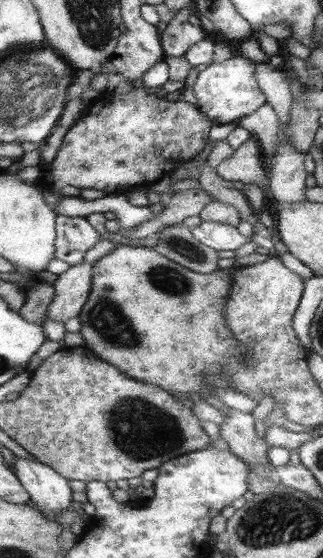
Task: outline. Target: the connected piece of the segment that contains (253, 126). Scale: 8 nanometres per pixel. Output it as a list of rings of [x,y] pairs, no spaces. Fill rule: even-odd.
[[[266,102],[254,113],[242,117],[238,125],[253,133],[253,136],[263,149],[265,157],[273,157],[275,155],[281,124],[279,115],[272,105]]]

